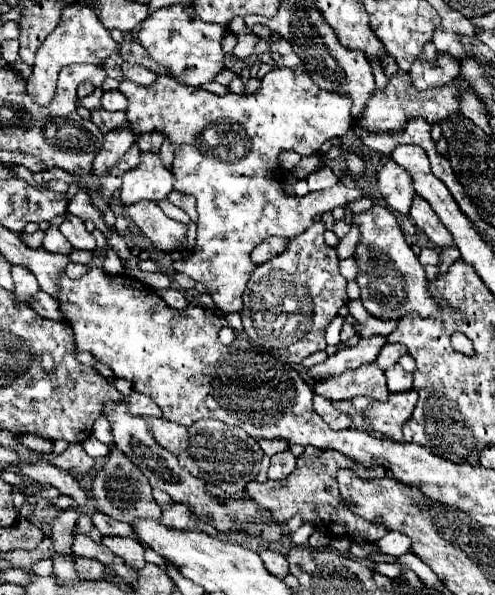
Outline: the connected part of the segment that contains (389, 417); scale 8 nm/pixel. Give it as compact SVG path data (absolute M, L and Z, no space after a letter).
M414 389L404 393L394 393L388 397L388 401L384 403L376 401L372 407L362 411L364 421L376 431L382 431L384 435L388 435L388 439L404 441L402 425L412 417L416 401L418 401L418 393Z

